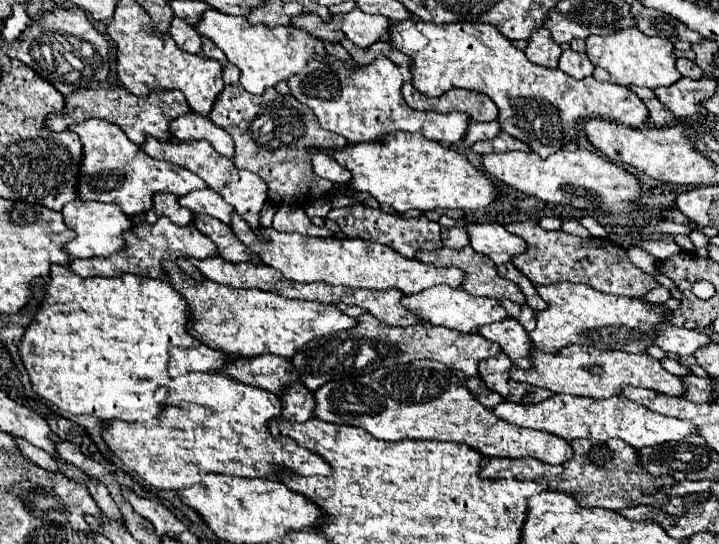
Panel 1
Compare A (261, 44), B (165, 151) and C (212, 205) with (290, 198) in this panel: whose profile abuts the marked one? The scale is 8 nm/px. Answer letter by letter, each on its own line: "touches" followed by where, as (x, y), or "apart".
A: touches (241, 83)
B: touches (253, 173)
C: apart

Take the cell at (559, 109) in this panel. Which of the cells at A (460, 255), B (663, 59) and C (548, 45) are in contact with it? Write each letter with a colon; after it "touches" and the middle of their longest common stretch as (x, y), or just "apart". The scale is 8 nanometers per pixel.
A: apart
B: touches (619, 84)
C: touches (536, 63)

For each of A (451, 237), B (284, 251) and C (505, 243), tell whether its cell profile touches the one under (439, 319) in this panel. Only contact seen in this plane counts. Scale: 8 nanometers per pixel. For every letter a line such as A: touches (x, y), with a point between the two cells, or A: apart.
A: apart
B: touches (432, 287)
C: apart

